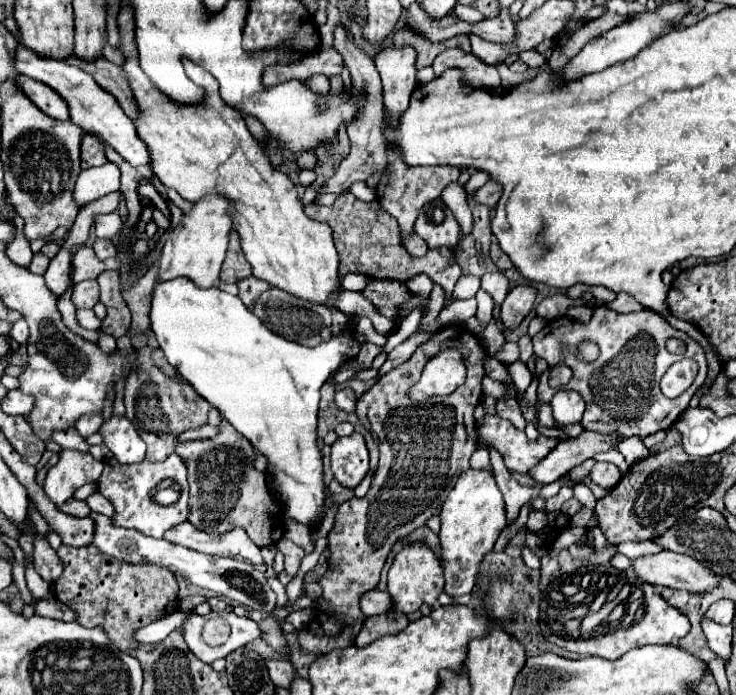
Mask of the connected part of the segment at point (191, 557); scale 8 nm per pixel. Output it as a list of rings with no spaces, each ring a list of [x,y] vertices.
[[[91,513],[91,519],[95,521],[95,539],[93,539],[93,545],[97,545],[99,551],[103,551],[105,555],[117,557],[117,559],[127,561],[127,563],[139,563],[139,561],[159,563],[159,565],[167,567],[171,573],[177,573],[177,575],[185,577],[193,585],[199,585],[203,589],[211,589],[215,593],[221,593],[223,597],[227,597],[227,599],[231,599],[231,601],[235,601],[235,603],[239,603],[239,605],[243,605],[247,609],[263,611],[267,617],[263,621],[259,621],[261,639],[267,641],[267,645],[273,651],[285,653],[285,647],[287,647],[285,635],[283,635],[279,623],[271,617],[271,611],[275,609],[275,593],[269,587],[267,577],[255,565],[245,563],[245,561],[237,561],[237,559],[197,553],[197,551],[191,551],[187,547],[173,545],[173,543],[169,543],[165,539],[151,539],[151,537],[145,537],[143,533],[139,533],[135,529],[115,527],[109,517],[99,515],[99,513]]]

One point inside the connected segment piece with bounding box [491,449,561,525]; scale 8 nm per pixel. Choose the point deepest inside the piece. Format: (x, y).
(516, 495)

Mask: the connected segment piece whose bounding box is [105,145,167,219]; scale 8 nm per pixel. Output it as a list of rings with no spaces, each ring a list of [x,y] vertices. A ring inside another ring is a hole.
[[[105,145],[105,151],[107,151],[107,159],[121,169],[121,193],[123,193],[127,207],[129,207],[129,219],[139,219],[139,215],[143,211],[139,195],[137,195],[137,187],[141,183],[151,183],[159,191],[161,197],[167,197],[165,185],[151,173],[149,167],[129,167],[125,163],[125,159],[115,149]]]

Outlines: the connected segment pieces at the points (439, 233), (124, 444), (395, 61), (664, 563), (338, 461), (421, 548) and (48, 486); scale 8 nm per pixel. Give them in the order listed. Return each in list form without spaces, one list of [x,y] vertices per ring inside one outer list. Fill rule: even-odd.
[[[431,201],[427,205],[421,207],[419,211],[419,217],[415,221],[415,233],[421,235],[427,243],[427,247],[441,247],[441,245],[447,245],[447,247],[455,247],[461,239],[461,231],[459,231],[459,223],[455,221],[455,217],[451,215],[451,211],[439,201]],[[439,207],[443,211],[443,221],[441,223],[435,223],[433,221],[433,209]]]
[[[111,415],[103,421],[99,433],[119,463],[140,463],[145,459],[146,445],[127,417]]]
[[[381,49],[375,57],[375,67],[383,83],[383,103],[387,121],[395,129],[397,119],[409,107],[409,99],[415,89],[415,49]]]
[[[661,551],[655,557],[637,557],[631,567],[641,581],[651,585],[663,585],[669,589],[683,589],[689,593],[705,593],[719,585],[719,577],[713,575],[703,563],[689,555]]]
[[[359,433],[339,437],[331,445],[331,471],[333,477],[349,489],[355,489],[363,481],[369,471],[369,453]]]
[[[425,543],[405,545],[395,555],[393,565],[389,569],[389,583],[387,583],[387,591],[391,593],[393,603],[395,603],[395,611],[413,613],[423,603],[431,603],[431,607],[433,607],[435,601],[439,599],[439,595],[443,593],[443,587],[445,587],[443,567],[441,567],[439,559],[435,557],[435,553]]]
[[[63,449],[59,453],[59,463],[51,467],[45,477],[43,491],[55,505],[61,505],[73,497],[75,489],[97,481],[101,471],[103,463],[93,459],[93,455],[75,449]]]

